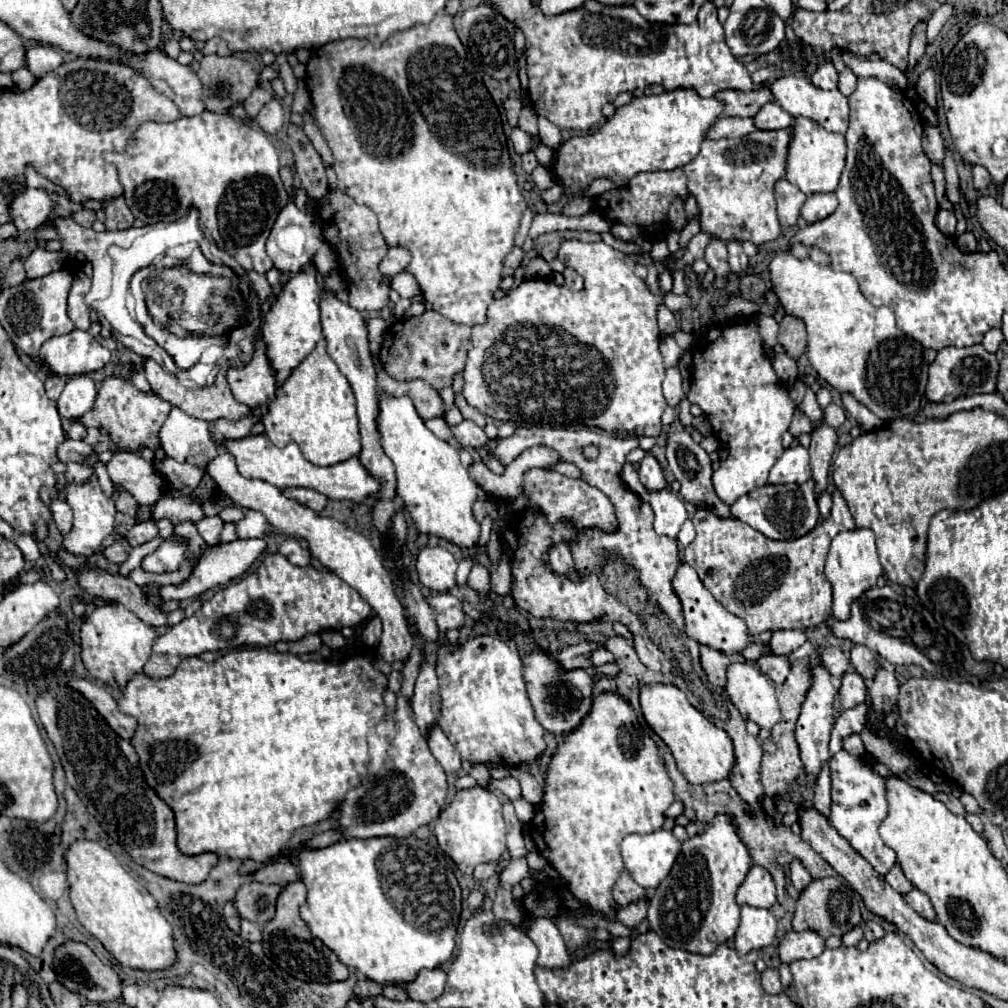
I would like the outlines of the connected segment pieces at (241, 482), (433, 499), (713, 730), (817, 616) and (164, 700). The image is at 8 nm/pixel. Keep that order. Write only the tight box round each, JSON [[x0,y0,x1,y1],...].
[[207,452,415,662],[377,394,479,548],[639,684,735,784],[685,490,855,636],[119,648,387,862]]

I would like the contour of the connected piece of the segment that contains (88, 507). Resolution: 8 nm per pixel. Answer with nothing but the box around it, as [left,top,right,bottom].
[63,474,115,556]

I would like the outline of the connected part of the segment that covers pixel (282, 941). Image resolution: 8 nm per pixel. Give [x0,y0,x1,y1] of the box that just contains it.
[263,880,349,984]

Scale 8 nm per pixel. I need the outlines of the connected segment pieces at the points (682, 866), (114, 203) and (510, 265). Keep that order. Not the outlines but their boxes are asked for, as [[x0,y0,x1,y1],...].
[[647,816,753,956],[105,196,133,230],[501,248,523,278]]

